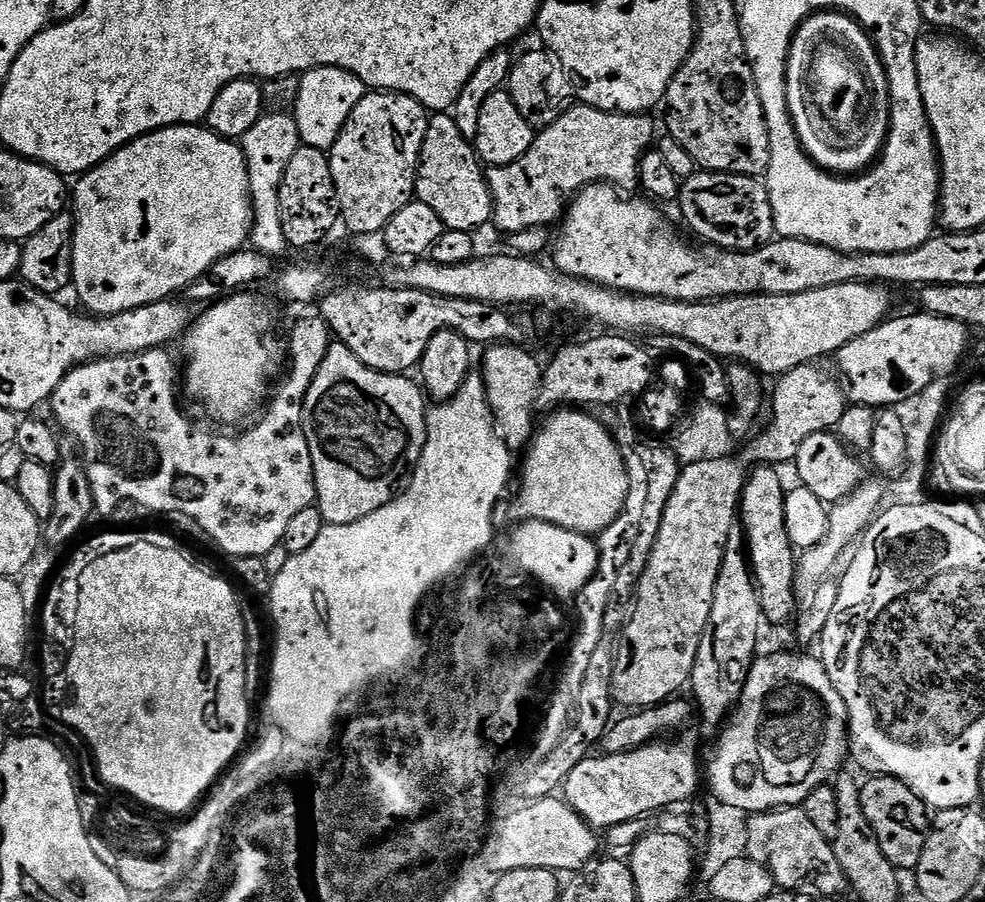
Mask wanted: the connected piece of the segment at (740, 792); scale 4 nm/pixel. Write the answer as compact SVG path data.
M792 652L762 656L753 659L739 701L715 741L716 749L708 764L711 795L747 814L803 805L810 790L829 783L830 778L841 771L844 756L846 760L849 755L846 708L819 659L815 655L795 656Z

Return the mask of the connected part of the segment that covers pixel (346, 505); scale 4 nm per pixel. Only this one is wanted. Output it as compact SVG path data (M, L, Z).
M329 343L302 406L302 430L310 446L316 483L314 504L320 509L325 524L349 524L358 522L358 518L366 518L366 514L374 514L374 510L394 499L402 481L416 467L428 437L428 408L424 404L426 396L421 385L408 378L404 374L374 370L360 361L345 344Z

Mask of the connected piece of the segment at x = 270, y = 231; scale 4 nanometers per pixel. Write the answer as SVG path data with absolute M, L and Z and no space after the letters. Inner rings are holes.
M268 112L261 115L250 130L242 137L242 149L247 168L248 195L251 201L250 244L257 252L278 258L282 252L289 251L290 245L282 234L282 218L278 210L278 194L282 174L290 158L301 148L298 128L291 115L283 112Z

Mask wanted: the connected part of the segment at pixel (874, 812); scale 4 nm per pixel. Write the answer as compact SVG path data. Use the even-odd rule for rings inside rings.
M876 776L869 780L872 781L868 785L865 783L860 789L860 801L870 826L874 826L882 854L886 854L888 861L897 870L915 870L928 837L929 809L903 782L892 776Z

